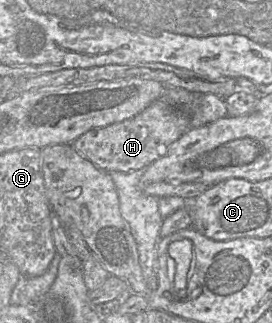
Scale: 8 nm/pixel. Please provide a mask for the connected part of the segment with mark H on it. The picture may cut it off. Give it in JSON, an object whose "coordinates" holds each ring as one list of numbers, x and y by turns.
{"coordinates":[[166,87,163,94,136,116,109,126,94,128,71,144,83,157,105,172,131,172,144,170,157,159,163,157,170,146,184,133,192,129,191,118,198,105,198,97,207,93,195,93,180,87]]}

